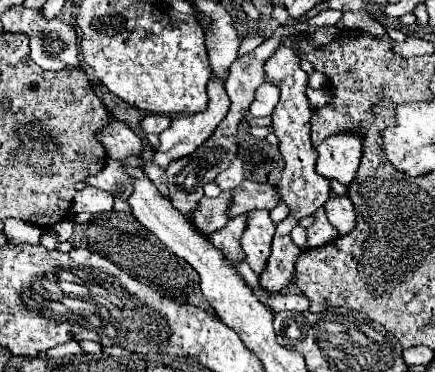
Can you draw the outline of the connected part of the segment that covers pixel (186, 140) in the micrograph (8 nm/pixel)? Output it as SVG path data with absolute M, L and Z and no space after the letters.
M210 77L210 83L208 83L208 97L210 97L210 101L208 101L208 107L206 107L204 111L200 111L198 115L186 117L186 119L174 117L172 123L170 123L170 129L162 131L162 135L160 135L160 145L156 147L154 157L152 157L152 163L154 163L154 165L158 165L158 167L162 167L162 169L168 169L168 165L170 165L172 161L178 161L178 159L182 159L182 157L192 155L192 153L214 133L214 129L218 127L218 123L226 117L226 113L228 113L228 109L230 109L230 99L228 99L226 89L224 89L224 83L222 83L220 79Z

